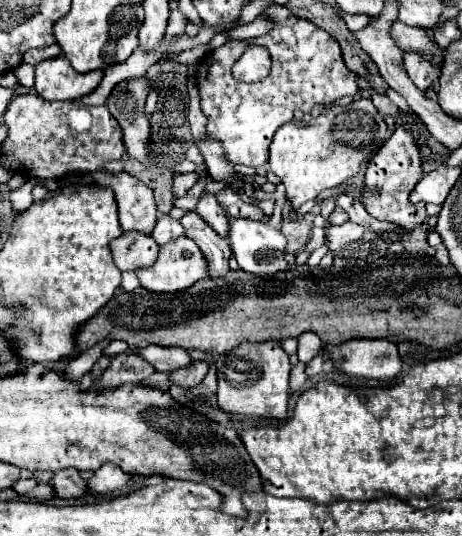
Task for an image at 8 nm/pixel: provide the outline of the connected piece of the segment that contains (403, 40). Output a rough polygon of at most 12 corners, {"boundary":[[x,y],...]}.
{"boundary":[[397,20],[391,36],[401,50],[415,50],[443,62],[443,50],[423,28]]}

